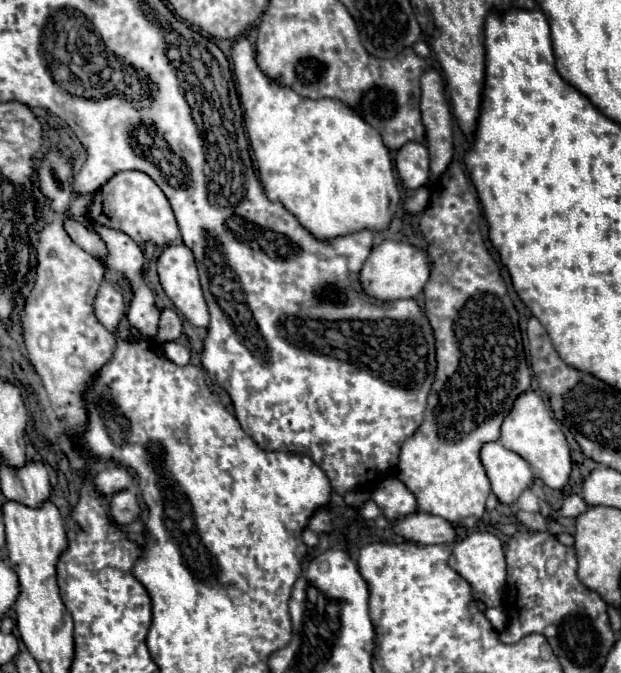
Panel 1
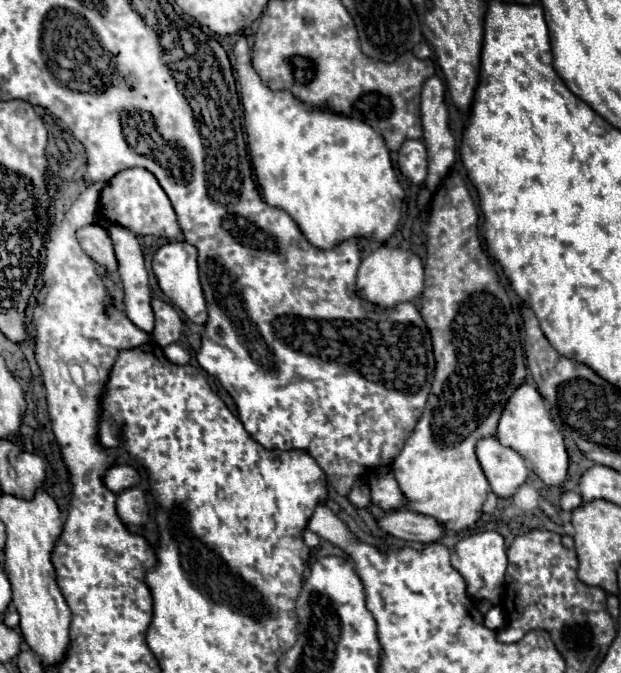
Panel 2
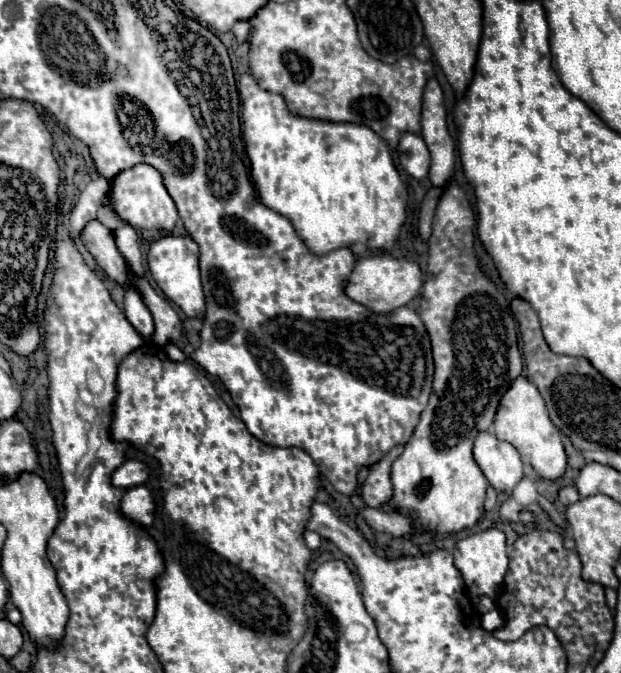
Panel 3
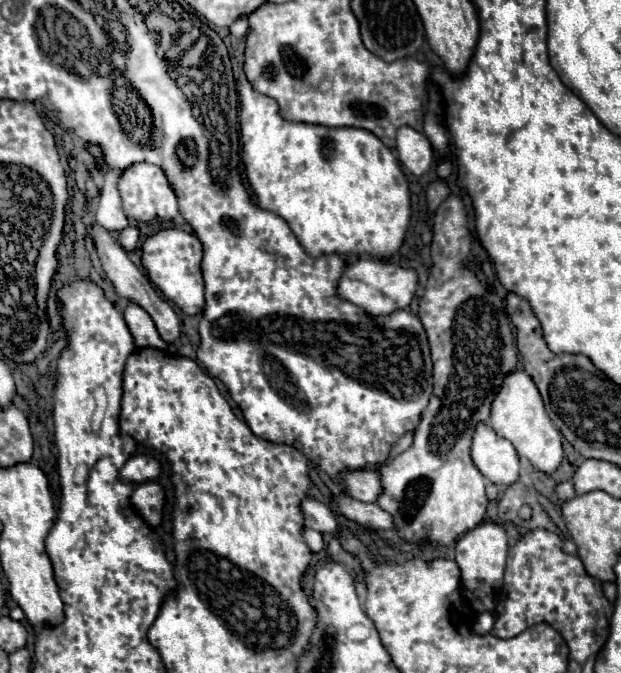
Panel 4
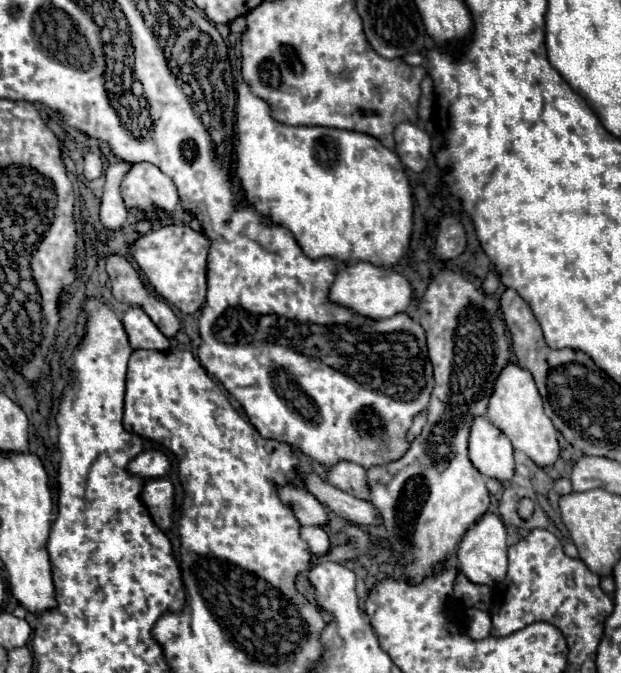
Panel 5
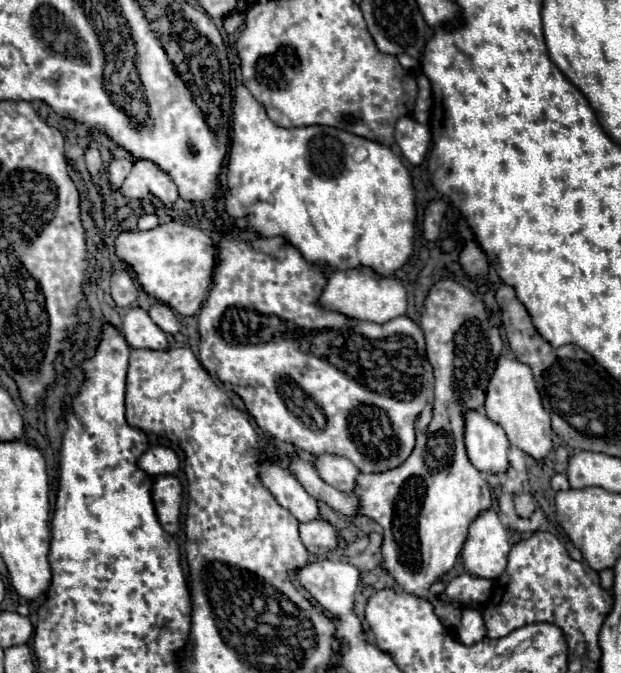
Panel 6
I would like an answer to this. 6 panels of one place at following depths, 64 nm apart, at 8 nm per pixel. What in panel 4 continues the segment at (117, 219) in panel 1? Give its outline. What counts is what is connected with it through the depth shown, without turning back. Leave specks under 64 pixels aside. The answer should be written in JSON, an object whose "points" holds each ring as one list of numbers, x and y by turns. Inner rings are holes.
{"points":[[132,164,126,168,118,182,118,192,122,198,122,210,128,218,144,224,152,224,154,220,166,222,174,220,178,214,178,202,174,196,174,190,170,188,164,172,154,164]]}

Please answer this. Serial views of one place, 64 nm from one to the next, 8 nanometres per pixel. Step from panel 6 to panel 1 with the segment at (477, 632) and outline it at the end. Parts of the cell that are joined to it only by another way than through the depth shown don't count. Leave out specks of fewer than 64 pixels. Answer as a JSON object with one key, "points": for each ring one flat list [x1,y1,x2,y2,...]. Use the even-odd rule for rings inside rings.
{"points":[[488,608,484,614,486,614,486,618,492,622,492,626,494,626,498,632,502,632,502,630,506,628,506,624,508,624,508,614,506,614,504,608]]}

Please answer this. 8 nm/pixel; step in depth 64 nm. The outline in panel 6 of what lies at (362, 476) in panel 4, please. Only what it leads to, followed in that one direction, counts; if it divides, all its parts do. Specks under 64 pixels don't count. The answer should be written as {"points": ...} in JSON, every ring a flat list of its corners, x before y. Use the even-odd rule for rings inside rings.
{"points":[[316,456,316,470,324,482,338,488,340,492,354,492,356,490,356,476,360,470,342,456]]}

